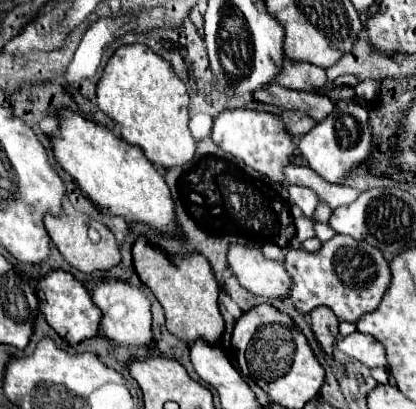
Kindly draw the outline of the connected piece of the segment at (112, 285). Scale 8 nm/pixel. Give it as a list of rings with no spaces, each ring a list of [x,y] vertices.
[[[105,279],[97,283],[97,287],[91,293],[93,303],[101,309],[101,333],[109,339],[113,339],[119,345],[149,345],[153,335],[151,335],[151,303],[143,289],[119,281],[119,279]]]

